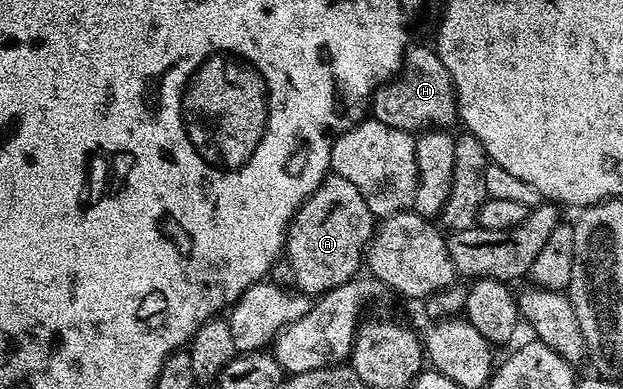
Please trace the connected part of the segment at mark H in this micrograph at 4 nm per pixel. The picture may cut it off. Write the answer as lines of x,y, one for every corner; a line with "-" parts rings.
409,46
404,52
404,65
398,74
381,83
370,100
371,118
394,129
419,133
425,129
452,129
457,126
456,90
446,65
431,46

